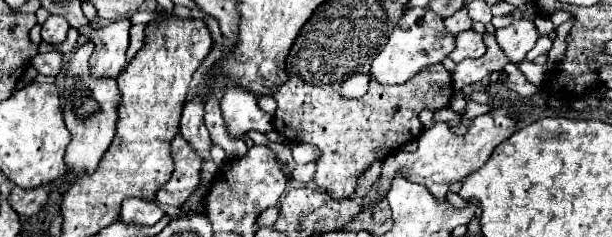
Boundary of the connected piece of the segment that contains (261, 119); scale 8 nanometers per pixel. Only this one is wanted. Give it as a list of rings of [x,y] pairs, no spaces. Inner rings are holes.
[[[231,85],[225,89],[225,95],[221,99],[221,111],[227,125],[227,131],[231,137],[241,139],[251,129],[257,129],[261,133],[271,131],[271,115],[261,113],[257,107],[257,99],[251,91],[243,89],[241,85]]]

